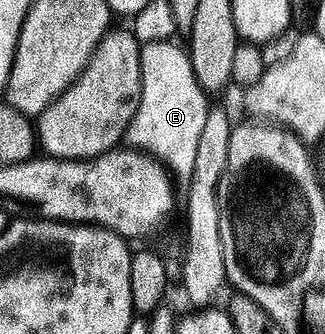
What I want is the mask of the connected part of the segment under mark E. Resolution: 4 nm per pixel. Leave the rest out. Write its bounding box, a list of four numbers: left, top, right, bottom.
[127,40,207,184]

